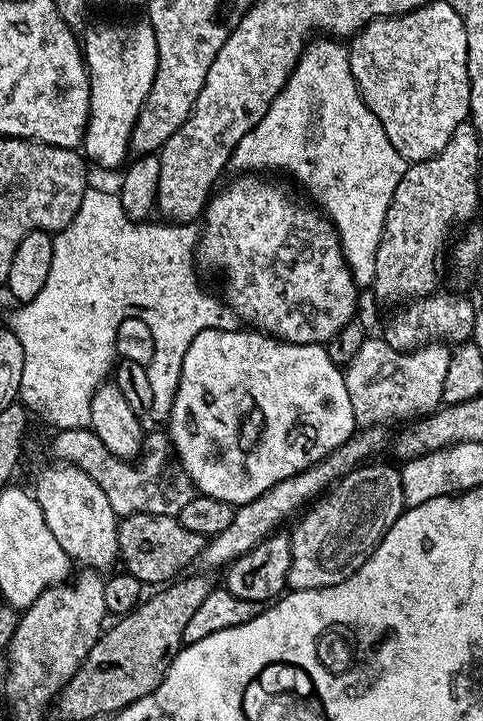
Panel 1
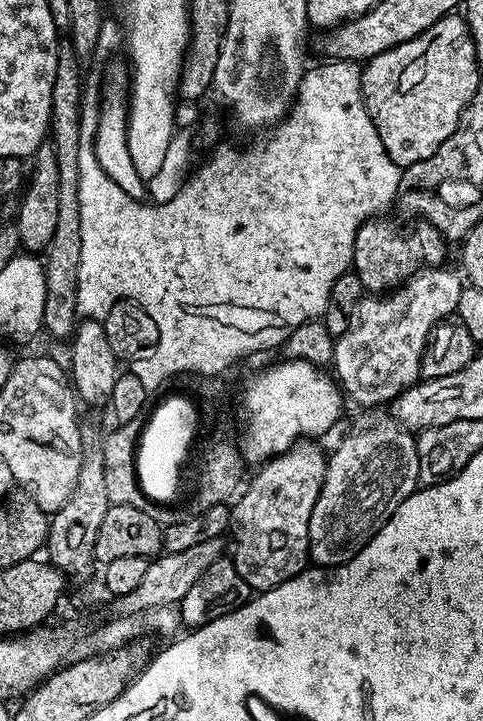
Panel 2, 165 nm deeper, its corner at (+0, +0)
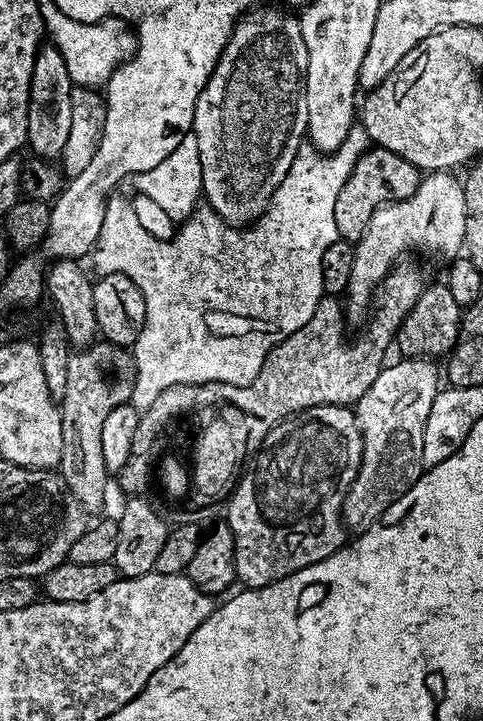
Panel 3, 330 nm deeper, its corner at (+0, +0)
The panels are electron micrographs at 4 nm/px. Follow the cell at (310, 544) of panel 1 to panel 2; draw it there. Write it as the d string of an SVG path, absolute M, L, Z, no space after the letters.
M391 418L376 420L357 432L352 432L328 456L328 469L322 482L322 490L318 494L318 502L314 502L314 510L310 514L310 546L308 559L313 565L321 568L336 568L339 564L350 562L358 550L362 550L386 526L386 522L410 498L420 484L420 463L418 462L418 446L416 436L403 428Z

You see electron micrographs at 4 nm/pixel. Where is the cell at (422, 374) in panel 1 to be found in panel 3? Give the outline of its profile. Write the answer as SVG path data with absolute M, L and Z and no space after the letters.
M448 170L427 173L421 179L418 190L410 194L410 198L381 204L376 211L370 226L366 226L366 234L362 234L362 238L355 241L354 270L350 270L346 293L346 308L351 319L352 316L356 320L365 319L374 300L375 288L385 274L395 268L397 260L411 253L408 252L411 248L417 248L420 252L437 252L440 256L448 256L447 258L455 257L463 249L466 198L463 183L452 176L455 175Z

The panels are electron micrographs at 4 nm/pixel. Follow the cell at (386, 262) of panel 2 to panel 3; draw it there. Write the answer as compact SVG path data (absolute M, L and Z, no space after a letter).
M379 146L369 147L368 151L358 158L350 178L346 178L346 186L338 190L338 199L334 202L334 226L338 226L339 239L353 242L360 240L362 234L366 234L366 226L370 226L381 204L410 198L410 194L418 190L421 179L421 169L406 162L406 158L394 154L394 150Z

